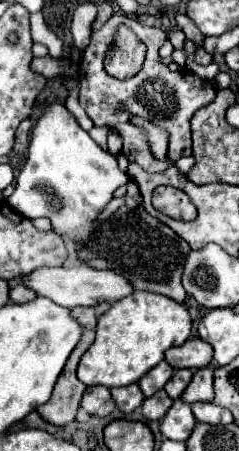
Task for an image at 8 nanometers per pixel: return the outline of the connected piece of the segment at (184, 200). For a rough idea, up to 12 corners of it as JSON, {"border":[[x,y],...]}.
{"border":[[155,188],[153,206],[175,220],[195,220],[183,190]]}

